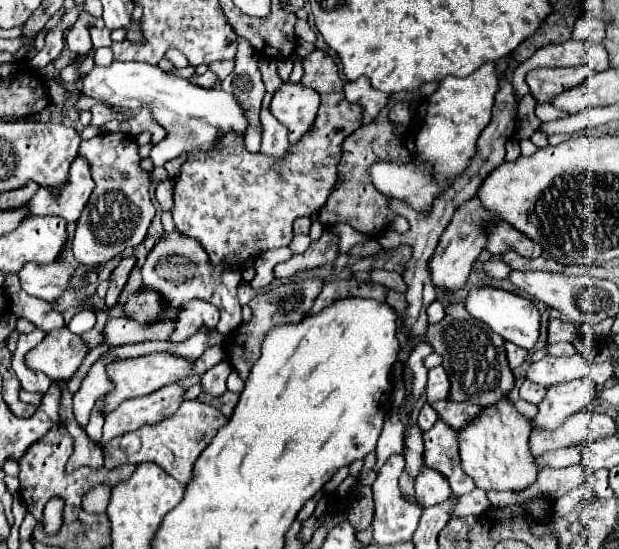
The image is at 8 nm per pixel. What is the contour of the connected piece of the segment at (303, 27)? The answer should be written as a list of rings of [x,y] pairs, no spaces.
[[[298,19],[295,24],[295,35],[300,41],[302,38],[302,41],[315,43],[316,41],[316,35],[311,30],[310,25],[307,20],[304,19]]]

